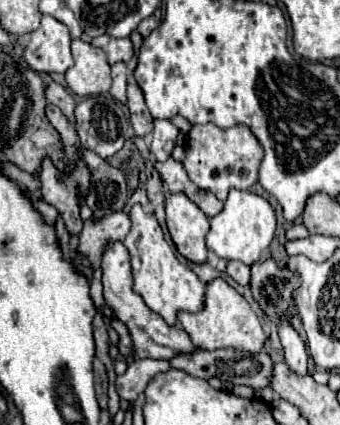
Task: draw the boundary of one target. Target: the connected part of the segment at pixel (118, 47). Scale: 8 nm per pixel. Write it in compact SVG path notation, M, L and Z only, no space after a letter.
M100 35L100 37L94 37L90 41L94 47L100 47L106 57L108 57L108 63L114 65L118 61L124 61L128 63L134 55L134 49L132 49L132 41L126 37L126 39L114 39L110 35Z

